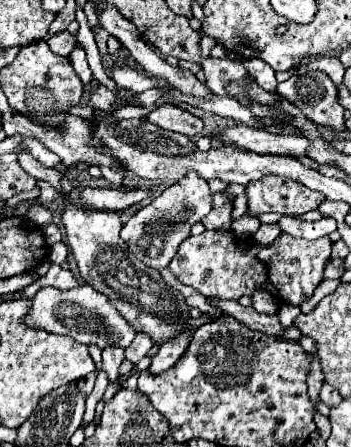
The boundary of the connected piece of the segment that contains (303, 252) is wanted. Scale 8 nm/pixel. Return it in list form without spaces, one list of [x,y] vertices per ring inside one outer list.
[[[206,230],[200,236],[190,236],[184,240],[168,268],[182,284],[192,286],[204,296],[238,300],[240,296],[252,296],[254,290],[261,288],[284,302],[300,306],[322,282],[324,266],[330,260],[330,250],[332,242],[328,236],[318,240],[302,240],[280,234],[272,246],[260,246],[254,242],[242,242],[240,246],[234,232]]]

